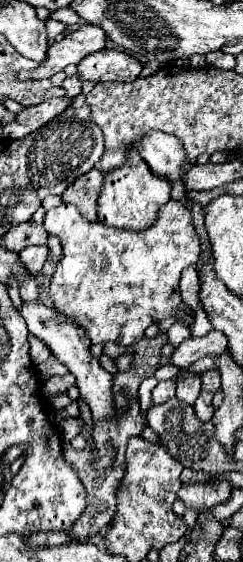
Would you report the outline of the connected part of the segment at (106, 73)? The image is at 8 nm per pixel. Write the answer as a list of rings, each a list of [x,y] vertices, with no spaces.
[[[99,50],[97,54],[89,54],[85,56],[79,64],[71,64],[64,70],[67,77],[77,73],[81,82],[103,82],[103,80],[115,80],[115,82],[133,82],[139,78],[143,66],[141,62],[137,62],[133,56],[119,52],[119,50]]]

